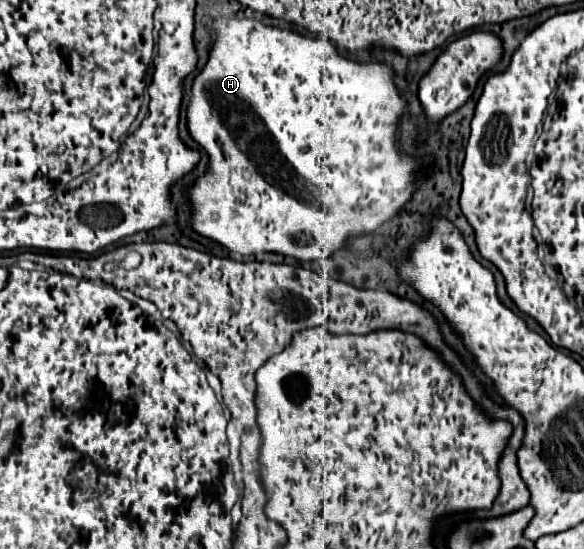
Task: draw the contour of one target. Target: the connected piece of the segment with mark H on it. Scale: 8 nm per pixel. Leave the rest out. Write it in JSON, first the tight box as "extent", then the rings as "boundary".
{"extent":[187,18,429,260],"boundary":[[[217,18],[213,22],[215,42],[211,48],[211,56],[207,66],[201,70],[199,76],[193,80],[193,88],[189,94],[189,108],[187,108],[187,122],[189,132],[209,154],[209,172],[191,188],[191,202],[193,202],[193,216],[191,226],[201,236],[207,236],[233,252],[239,254],[257,254],[257,252],[279,252],[285,256],[293,256],[297,260],[315,260],[315,252],[319,258],[331,256],[331,252],[339,250],[347,236],[357,236],[363,232],[373,232],[385,220],[393,218],[397,210],[411,198],[415,186],[413,180],[421,176],[423,164],[429,160],[415,160],[409,156],[401,156],[395,150],[395,132],[397,120],[405,110],[405,102],[399,98],[393,72],[385,64],[357,64],[337,54],[335,46],[329,38],[303,38],[289,30],[269,28],[261,22],[253,22],[247,18]]]}

